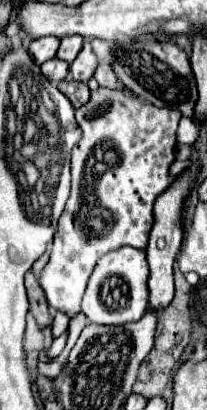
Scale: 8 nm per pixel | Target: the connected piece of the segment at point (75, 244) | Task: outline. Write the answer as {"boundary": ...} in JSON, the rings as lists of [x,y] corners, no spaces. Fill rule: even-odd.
{"boundary":[[[99,87],[91,91],[89,103],[77,109],[75,117],[83,137],[71,155],[71,197],[59,217],[51,259],[39,273],[51,309],[61,309],[69,317],[81,309],[87,279],[99,257],[123,245],[147,247],[153,203],[173,183],[169,165],[175,159],[175,131],[181,113]],[[99,207],[107,211],[107,221],[103,221]]]}

